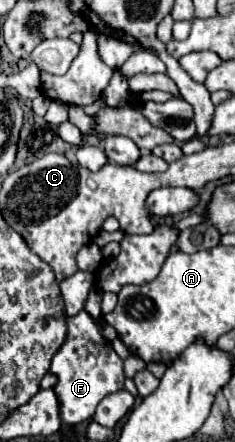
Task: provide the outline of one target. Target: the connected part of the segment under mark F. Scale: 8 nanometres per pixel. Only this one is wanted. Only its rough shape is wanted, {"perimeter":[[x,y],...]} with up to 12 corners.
{"perimeter":[[85,311],[50,363],[60,419],[124,389],[122,359]]}

